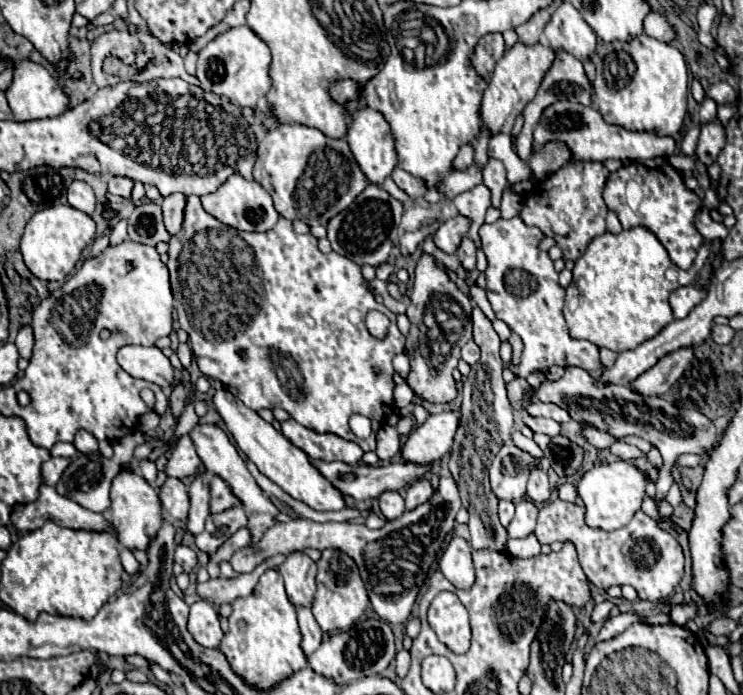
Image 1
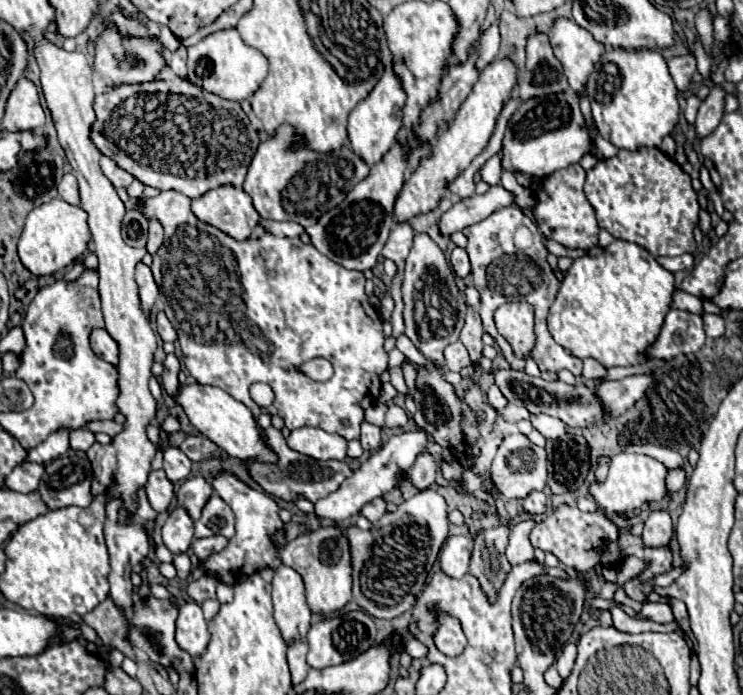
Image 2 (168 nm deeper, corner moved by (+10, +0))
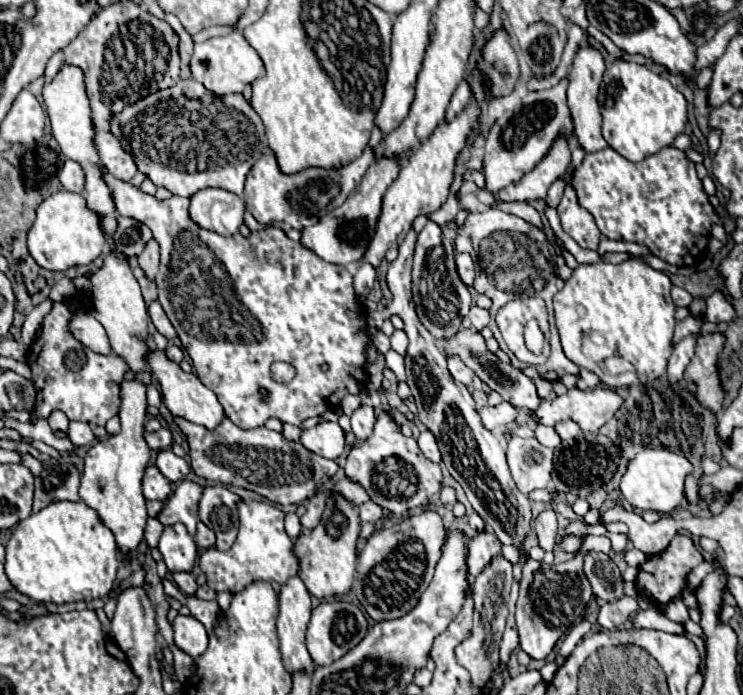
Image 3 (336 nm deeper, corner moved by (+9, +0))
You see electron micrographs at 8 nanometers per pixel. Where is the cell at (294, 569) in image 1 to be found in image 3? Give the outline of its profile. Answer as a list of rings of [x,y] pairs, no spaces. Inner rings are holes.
[[[292,577],[288,579],[286,585],[282,585],[282,593],[280,593],[280,615],[278,615],[278,637],[280,637],[280,653],[282,653],[282,663],[286,667],[286,671],[292,675],[292,673],[298,673],[298,671],[304,671],[308,675],[314,673],[316,665],[306,649],[306,643],[304,643],[304,633],[306,633],[306,625],[310,621],[310,611],[312,611],[312,605],[310,605],[310,593],[306,589],[306,585],[302,583],[300,577]]]

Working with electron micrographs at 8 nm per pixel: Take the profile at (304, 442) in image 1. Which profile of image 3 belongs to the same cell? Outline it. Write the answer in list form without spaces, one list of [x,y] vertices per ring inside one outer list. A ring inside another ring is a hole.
[[[324,421],[306,429],[300,437],[300,443],[316,455],[326,459],[336,459],[344,451],[344,435],[342,427],[336,421]]]

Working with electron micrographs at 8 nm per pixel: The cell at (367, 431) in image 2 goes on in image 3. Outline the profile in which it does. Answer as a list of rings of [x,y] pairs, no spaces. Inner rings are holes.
[[[360,405],[354,413],[352,413],[352,431],[358,439],[366,439],[370,437],[372,433],[372,427],[374,427],[374,421],[376,421],[376,415],[374,415],[374,409],[368,407],[368,405]]]

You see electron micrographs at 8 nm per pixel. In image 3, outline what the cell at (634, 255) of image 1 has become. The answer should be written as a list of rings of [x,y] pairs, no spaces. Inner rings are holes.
[[[628,259],[620,265],[604,261],[594,265],[580,265],[578,269],[574,269],[564,289],[560,289],[554,295],[556,327],[560,331],[560,341],[566,357],[578,367],[596,373],[598,379],[610,389],[628,389],[636,385],[646,385],[662,377],[666,373],[668,357],[672,355],[672,333],[676,325],[670,289],[672,283],[668,275],[648,267],[640,259]]]

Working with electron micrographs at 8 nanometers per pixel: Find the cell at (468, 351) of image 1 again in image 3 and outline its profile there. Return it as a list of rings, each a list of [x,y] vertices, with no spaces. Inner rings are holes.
[[[448,357],[448,371],[456,381],[460,381],[464,385],[472,385],[474,373],[458,357]]]

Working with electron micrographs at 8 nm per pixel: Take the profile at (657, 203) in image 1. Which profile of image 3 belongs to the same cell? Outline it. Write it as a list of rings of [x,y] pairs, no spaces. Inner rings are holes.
[[[612,147],[588,153],[582,165],[572,175],[572,187],[578,195],[580,207],[584,207],[596,219],[600,233],[604,233],[608,239],[622,237],[624,241],[646,245],[654,255],[678,267],[692,261],[702,249],[706,251],[710,241],[710,229],[714,223],[720,223],[720,217],[710,205],[702,181],[696,175],[694,163],[686,157],[684,151],[676,147],[666,147],[640,163],[624,159]]]

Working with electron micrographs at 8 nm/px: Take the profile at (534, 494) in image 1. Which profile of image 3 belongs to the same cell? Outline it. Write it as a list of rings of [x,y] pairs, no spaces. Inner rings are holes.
[[[548,509],[548,511],[540,513],[540,517],[536,519],[536,535],[538,535],[538,543],[544,551],[554,551],[556,549],[558,525],[556,525],[554,509]]]

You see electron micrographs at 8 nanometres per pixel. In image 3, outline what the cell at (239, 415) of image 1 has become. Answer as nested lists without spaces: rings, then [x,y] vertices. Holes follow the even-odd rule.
[[[160,349],[146,351],[144,361],[146,361],[148,369],[152,371],[152,375],[158,379],[160,389],[162,389],[162,401],[170,409],[172,415],[178,415],[178,417],[184,417],[184,419],[188,419],[192,423],[204,425],[206,429],[216,429],[220,425],[220,421],[224,419],[224,409],[218,403],[216,395],[194,373],[184,373],[180,369],[180,365],[170,361],[166,357],[166,353],[160,351]]]

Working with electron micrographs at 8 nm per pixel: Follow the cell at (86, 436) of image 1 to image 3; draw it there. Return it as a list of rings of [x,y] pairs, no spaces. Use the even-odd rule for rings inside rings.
[[[70,421],[70,425],[68,425],[68,437],[78,447],[90,445],[96,439],[94,433],[92,433],[92,427],[88,423],[82,423],[82,421]]]

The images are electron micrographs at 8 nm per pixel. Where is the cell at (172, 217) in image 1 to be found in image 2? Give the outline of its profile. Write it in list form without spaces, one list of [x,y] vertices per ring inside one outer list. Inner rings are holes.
[[[149,219],[149,241],[147,241],[147,251],[153,255],[163,243],[163,229],[157,219]]]

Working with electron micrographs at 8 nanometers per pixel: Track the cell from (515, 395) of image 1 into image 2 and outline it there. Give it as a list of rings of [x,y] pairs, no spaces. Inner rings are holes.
[[[491,385],[489,387],[489,391],[487,391],[487,401],[495,407],[495,409],[503,409],[509,401],[507,401],[507,397],[497,389],[497,385]]]

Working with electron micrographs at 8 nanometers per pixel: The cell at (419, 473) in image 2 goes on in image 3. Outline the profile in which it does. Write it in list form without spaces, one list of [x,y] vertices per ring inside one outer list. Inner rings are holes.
[[[424,429],[424,431],[420,433],[420,437],[418,437],[418,447],[420,447],[420,451],[422,451],[430,461],[440,463],[440,451],[438,451],[436,439],[434,439],[434,435],[432,435],[428,429]]]

